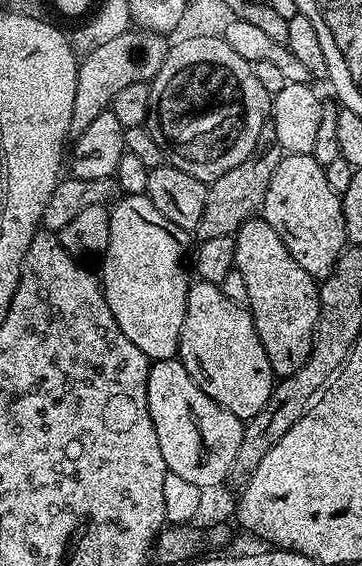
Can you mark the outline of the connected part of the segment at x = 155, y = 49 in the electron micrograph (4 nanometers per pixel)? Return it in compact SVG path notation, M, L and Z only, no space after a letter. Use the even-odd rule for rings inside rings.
M130 30L119 38L110 39L103 46L82 57L77 74L77 95L69 101L73 118L69 122L72 133L78 134L97 118L97 114L108 111L111 99L124 86L133 86L133 82L148 83L159 73L167 57L169 40L166 35L146 30Z

